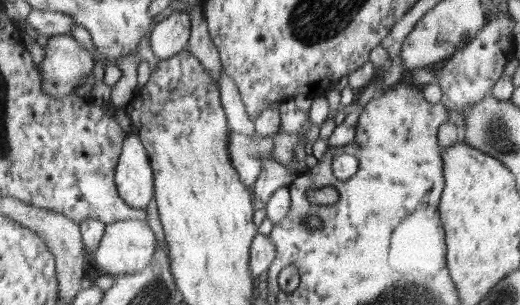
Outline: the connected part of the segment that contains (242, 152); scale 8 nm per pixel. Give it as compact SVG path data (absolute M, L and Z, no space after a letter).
M233 133L229 143L231 158L246 187L254 187L254 182L262 168L262 158L273 159L272 148L274 148L274 136L262 137L258 133L254 135Z

